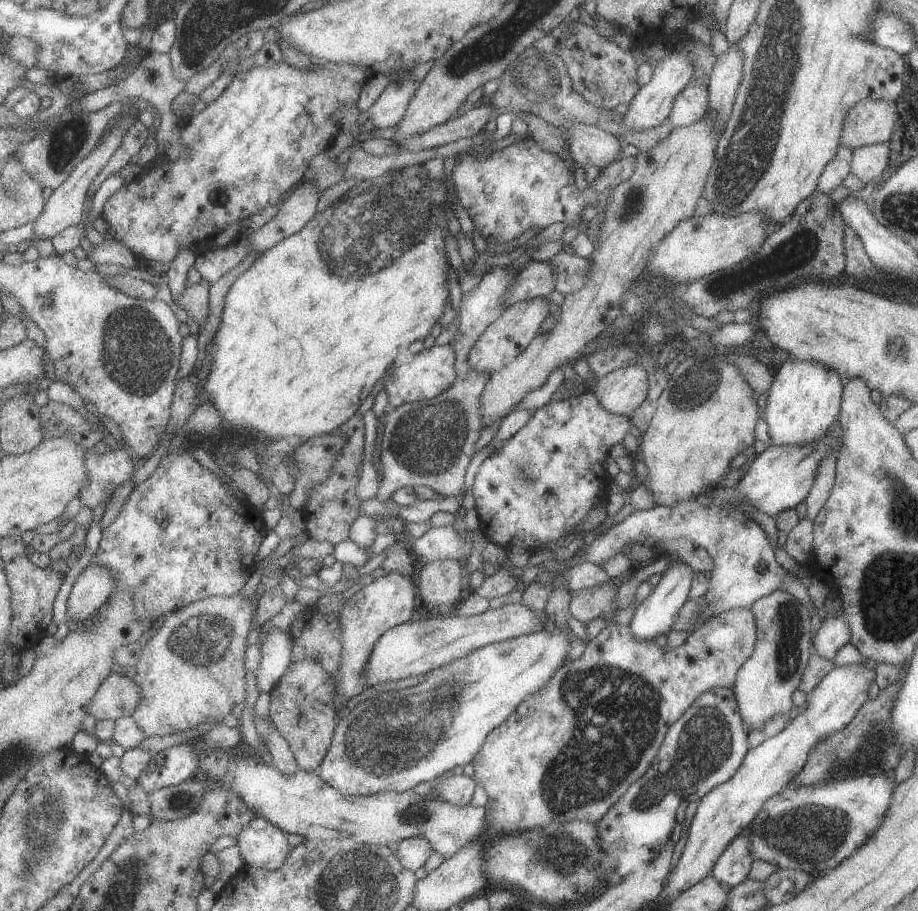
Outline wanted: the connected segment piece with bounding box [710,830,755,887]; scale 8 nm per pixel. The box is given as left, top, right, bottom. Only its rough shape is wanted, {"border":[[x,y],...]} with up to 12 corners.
{"border":[[747,830],[739,833],[712,866],[725,886],[748,878],[755,860]]}

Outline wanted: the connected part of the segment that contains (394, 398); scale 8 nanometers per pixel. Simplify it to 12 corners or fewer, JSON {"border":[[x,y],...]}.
{"border":[[449,344],[415,347],[385,376],[387,404],[430,399],[456,379]]}

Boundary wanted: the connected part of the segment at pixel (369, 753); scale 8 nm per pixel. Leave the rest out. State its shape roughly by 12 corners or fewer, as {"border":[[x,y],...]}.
{"border":[[556,628],[366,690],[317,775],[409,792],[472,762],[551,678]]}

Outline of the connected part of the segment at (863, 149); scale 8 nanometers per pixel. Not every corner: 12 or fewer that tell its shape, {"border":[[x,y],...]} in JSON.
{"border":[[889,141],[854,148],[850,174],[865,185],[887,168]]}

